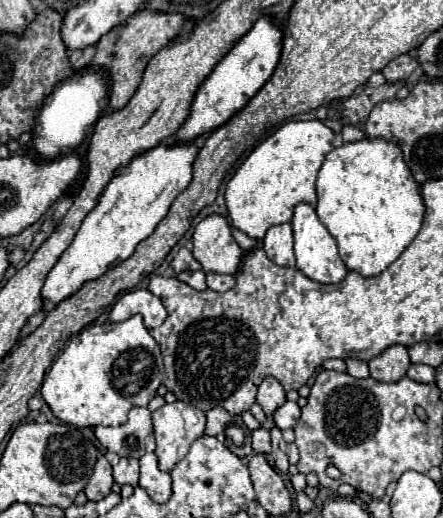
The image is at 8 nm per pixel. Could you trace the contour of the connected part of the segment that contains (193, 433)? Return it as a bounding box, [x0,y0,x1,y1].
[153,401,205,471]

